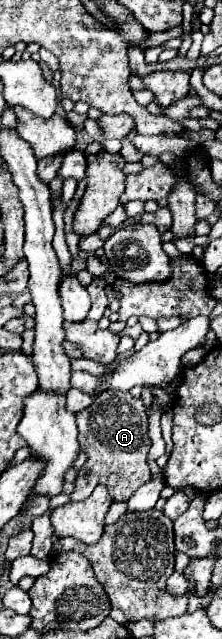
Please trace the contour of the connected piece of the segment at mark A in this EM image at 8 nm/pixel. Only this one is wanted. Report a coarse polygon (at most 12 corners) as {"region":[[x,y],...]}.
{"region":[[105,390],[77,414],[71,500],[115,502],[151,480],[147,408]]}

